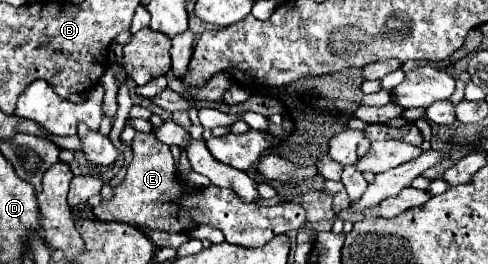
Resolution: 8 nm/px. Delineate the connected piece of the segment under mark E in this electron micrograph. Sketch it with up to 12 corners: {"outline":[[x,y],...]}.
{"outline":[[136,133],[134,161],[94,215],[140,229],[220,229],[262,247],[306,225],[302,205],[240,203],[178,177]]}

